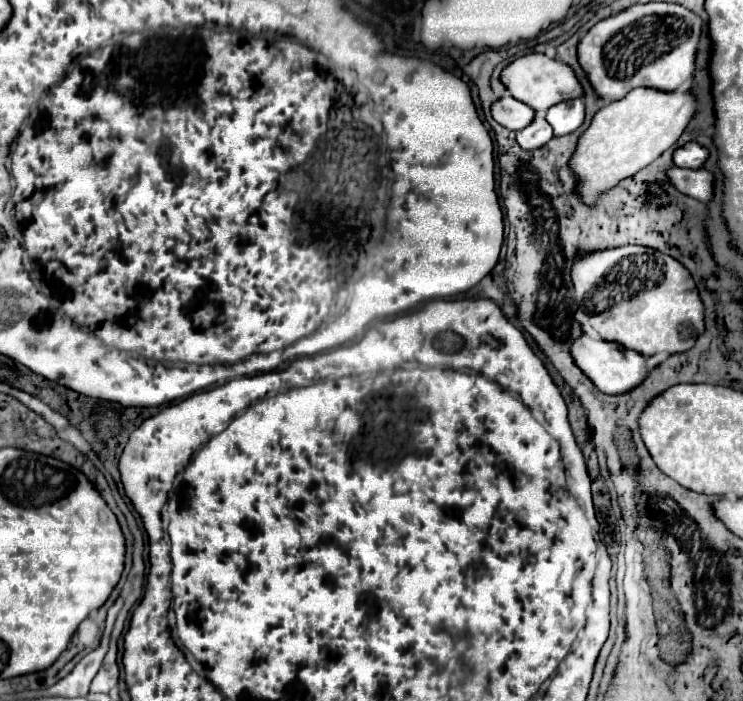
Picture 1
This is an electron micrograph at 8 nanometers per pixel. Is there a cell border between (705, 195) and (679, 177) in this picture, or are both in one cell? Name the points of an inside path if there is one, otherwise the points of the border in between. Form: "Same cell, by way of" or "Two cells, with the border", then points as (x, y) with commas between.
Same cell, by way of (688, 189)

